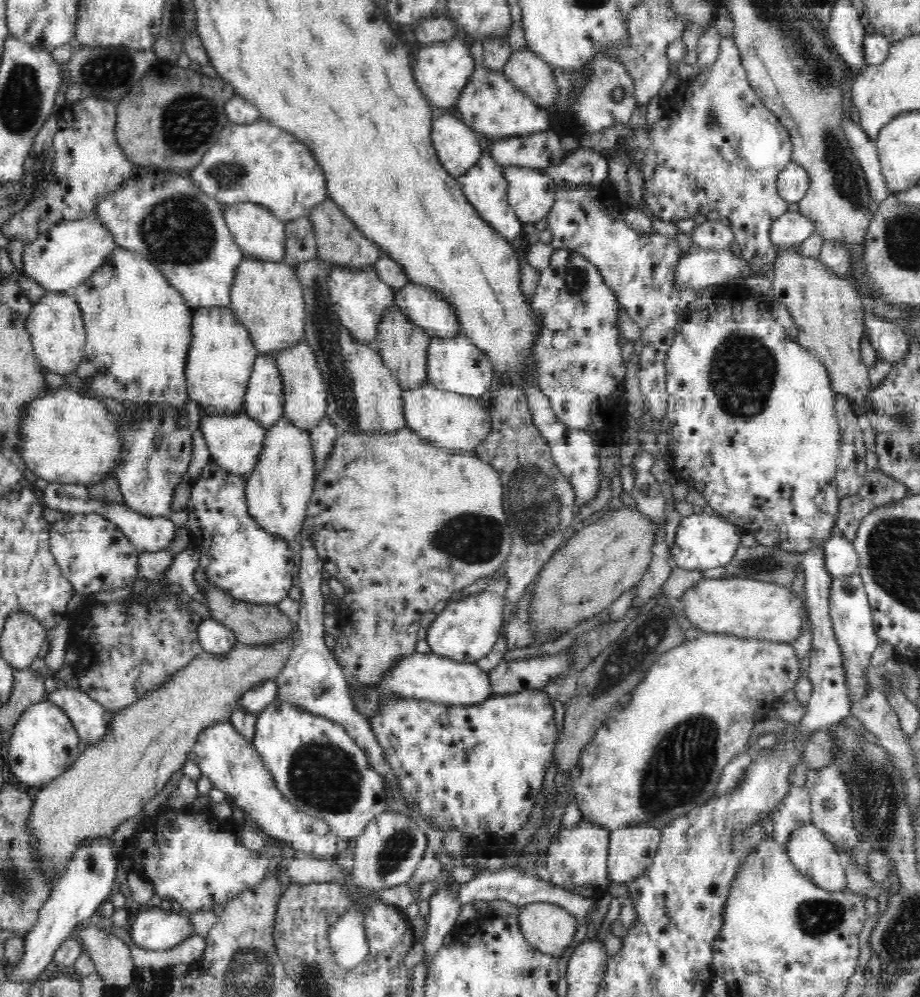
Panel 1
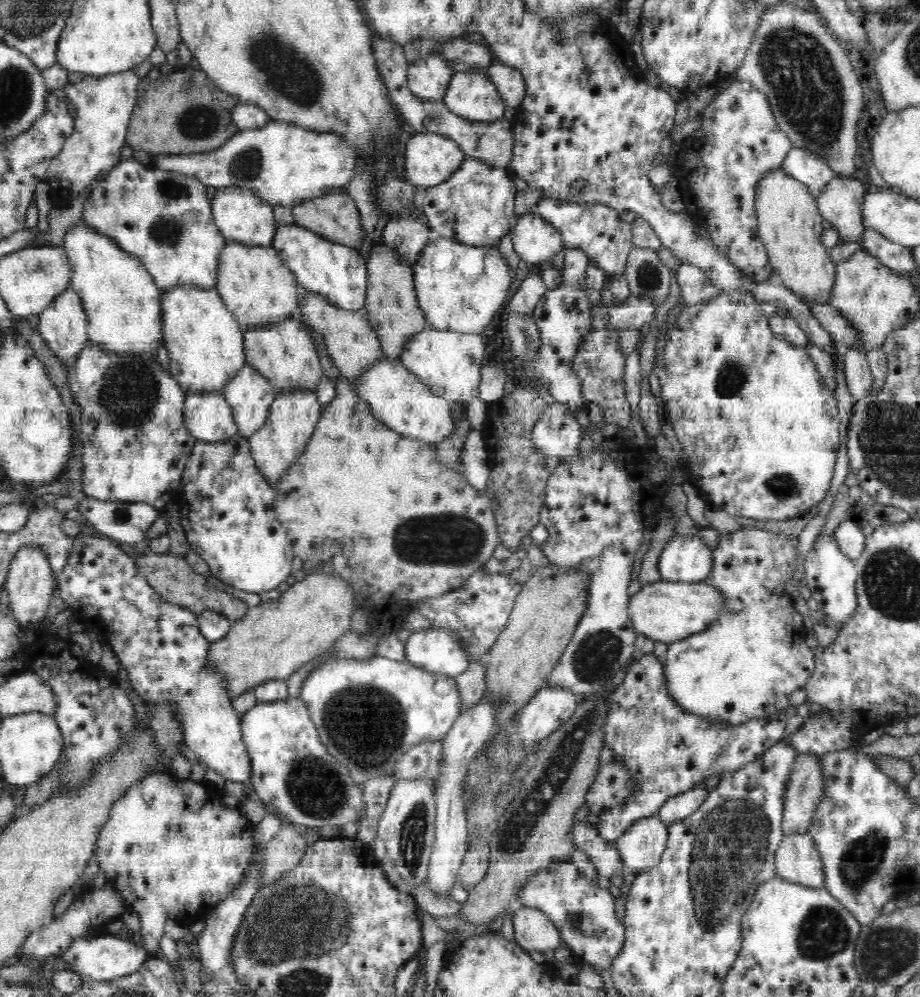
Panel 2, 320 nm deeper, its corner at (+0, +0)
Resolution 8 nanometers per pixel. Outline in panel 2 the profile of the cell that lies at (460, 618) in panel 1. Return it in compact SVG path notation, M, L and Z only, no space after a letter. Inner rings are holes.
M450 627L422 629L412 633L405 642L405 660L430 672L442 672L457 678L469 667L468 645L460 633Z

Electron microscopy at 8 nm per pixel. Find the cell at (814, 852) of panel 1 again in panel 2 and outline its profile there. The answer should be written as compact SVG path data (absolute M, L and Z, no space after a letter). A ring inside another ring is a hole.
M808 833L785 835L775 854L775 865L778 877L812 888L824 886L824 864Z

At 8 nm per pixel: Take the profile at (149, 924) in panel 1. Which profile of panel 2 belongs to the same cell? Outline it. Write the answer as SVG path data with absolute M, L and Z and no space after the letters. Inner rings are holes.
M109 934L98 938L94 936L90 938L80 938L75 940L66 950L59 955L59 963L68 963L68 970L78 973L83 978L91 978L92 980L104 981L114 980L120 976L126 976L136 972L142 968L144 960L148 960L150 956L143 946L136 946L134 942L128 940L120 940L116 935Z

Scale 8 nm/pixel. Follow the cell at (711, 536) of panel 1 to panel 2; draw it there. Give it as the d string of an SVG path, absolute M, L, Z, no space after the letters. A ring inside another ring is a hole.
M696 535L672 536L658 561L662 581L704 580L713 570L713 552Z

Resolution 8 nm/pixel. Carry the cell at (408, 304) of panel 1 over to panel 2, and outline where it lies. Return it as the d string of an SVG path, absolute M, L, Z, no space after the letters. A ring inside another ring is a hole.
M443 237L422 249L418 261L412 265L412 271L418 306L425 316L428 328L465 334L479 334L492 322L504 304L515 277L507 260L500 255L498 246L470 247Z

